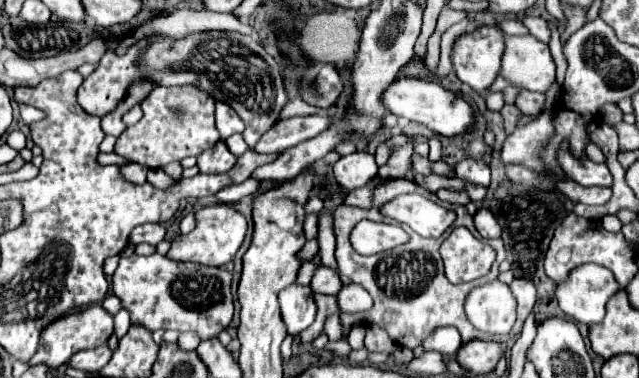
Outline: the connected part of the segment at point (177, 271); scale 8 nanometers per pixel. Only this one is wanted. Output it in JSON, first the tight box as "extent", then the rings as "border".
{"extent":[112,253,234,339],"border":[[[154,253],[150,257],[122,257],[116,273],[112,275],[112,287],[114,295],[122,301],[122,307],[130,311],[132,323],[146,325],[150,331],[196,331],[200,339],[210,339],[232,321],[234,299],[230,279],[232,275],[220,267],[208,267],[192,261],[172,261],[166,255]]]}

